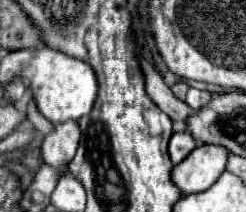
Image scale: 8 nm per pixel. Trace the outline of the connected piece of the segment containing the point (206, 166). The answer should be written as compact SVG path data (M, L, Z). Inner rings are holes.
M200 145L182 163L172 167L172 181L184 193L200 193L212 187L226 169L228 151L220 145Z

